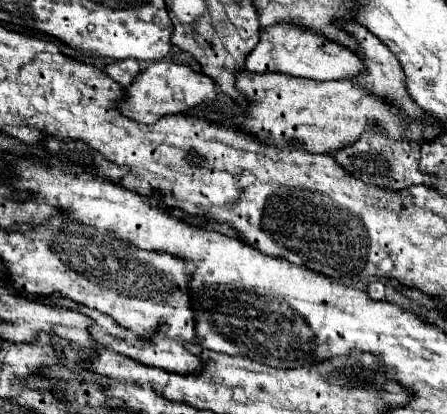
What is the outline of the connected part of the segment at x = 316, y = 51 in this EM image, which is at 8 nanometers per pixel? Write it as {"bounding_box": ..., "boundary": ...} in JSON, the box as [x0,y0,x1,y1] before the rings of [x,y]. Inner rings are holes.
{"bounding_box":[246,24,362,80],"boundary":[[[272,24],[260,32],[258,46],[246,56],[246,70],[250,72],[280,72],[288,76],[312,78],[312,80],[342,80],[362,72],[360,58],[346,46],[340,46],[326,36],[318,36],[298,24]]]}

